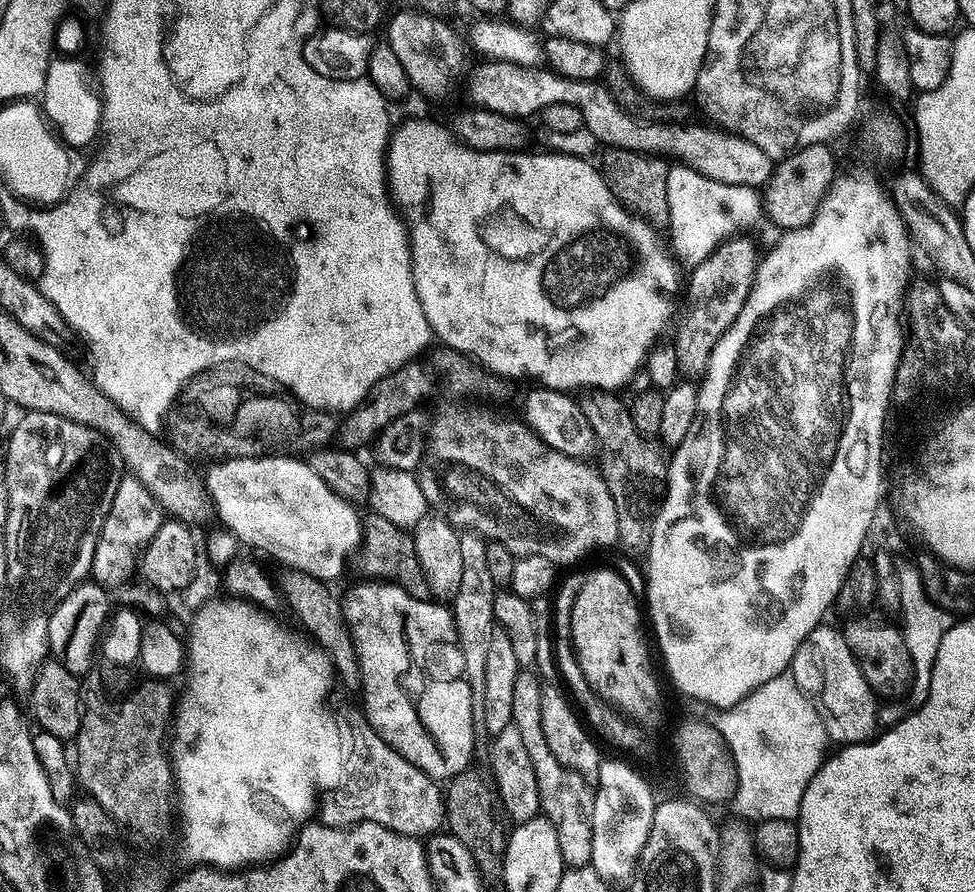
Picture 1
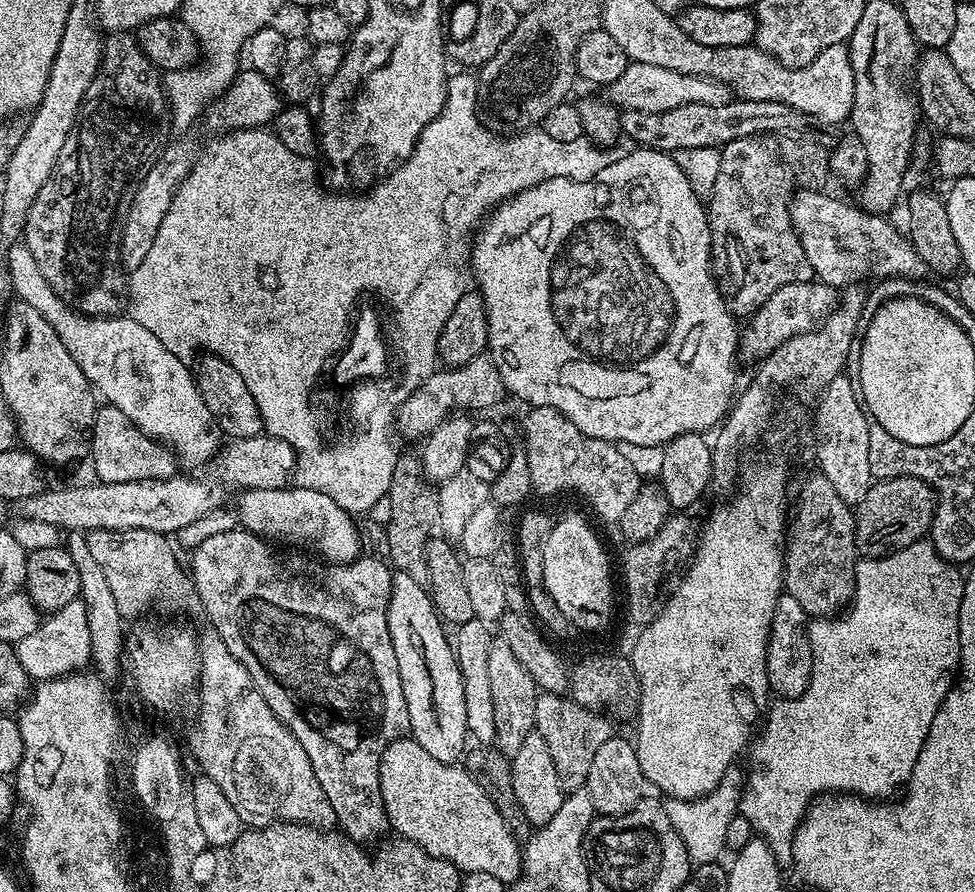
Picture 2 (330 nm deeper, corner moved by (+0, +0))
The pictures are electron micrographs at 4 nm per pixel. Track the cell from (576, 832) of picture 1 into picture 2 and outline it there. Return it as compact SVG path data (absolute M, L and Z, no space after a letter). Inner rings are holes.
M540 692L534 706L535 731L542 734L546 746L550 749L550 758L554 758L554 770L558 770L558 782L564 787L565 793L579 792L587 785L590 774L590 762L594 762L594 754L598 754L598 746L606 742L614 734L610 721L599 711L584 708L575 700L564 694Z

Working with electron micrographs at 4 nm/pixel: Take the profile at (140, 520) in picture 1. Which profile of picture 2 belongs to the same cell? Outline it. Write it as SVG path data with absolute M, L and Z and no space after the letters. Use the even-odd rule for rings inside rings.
M111 406L97 407L96 416L92 420L90 433L90 461L96 471L95 479L102 484L130 483L135 480L167 480L177 471L178 461L159 440L151 440L145 432L138 430L122 410Z

